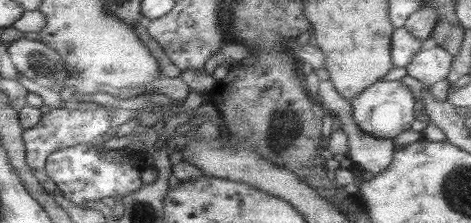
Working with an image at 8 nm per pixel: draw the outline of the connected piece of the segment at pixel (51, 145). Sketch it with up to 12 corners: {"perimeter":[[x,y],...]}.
{"perimeter":[[109,106],[50,109],[22,129],[24,161],[46,193],[50,152],[91,145]]}

